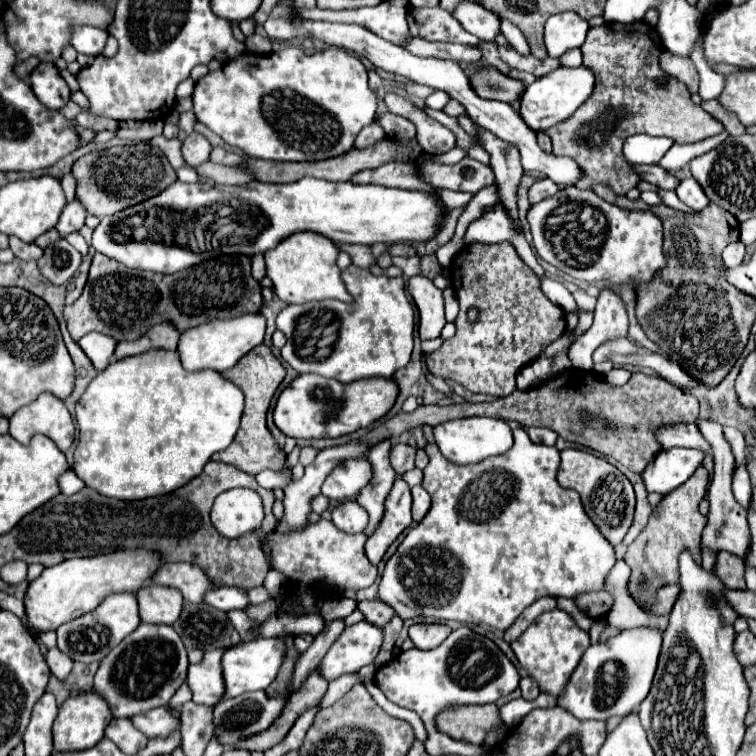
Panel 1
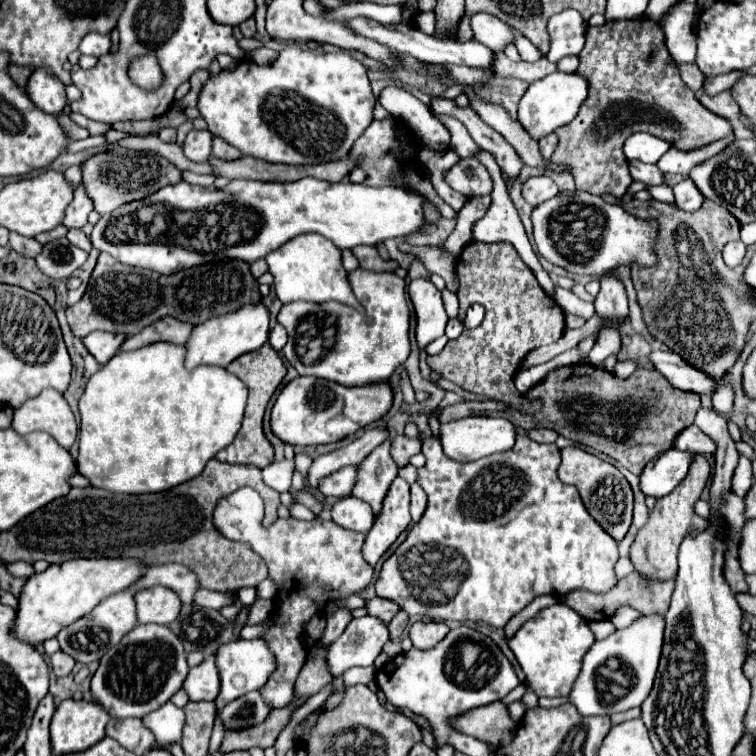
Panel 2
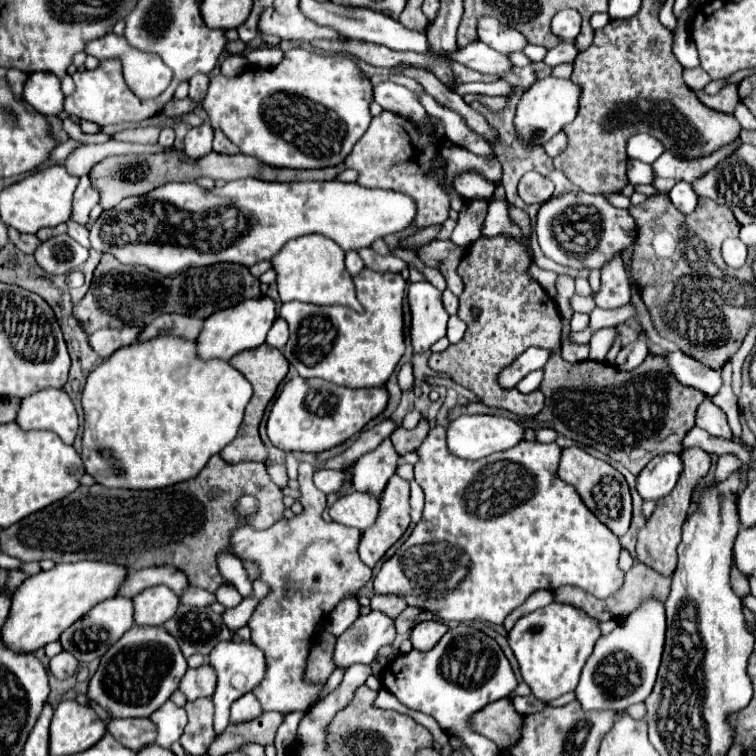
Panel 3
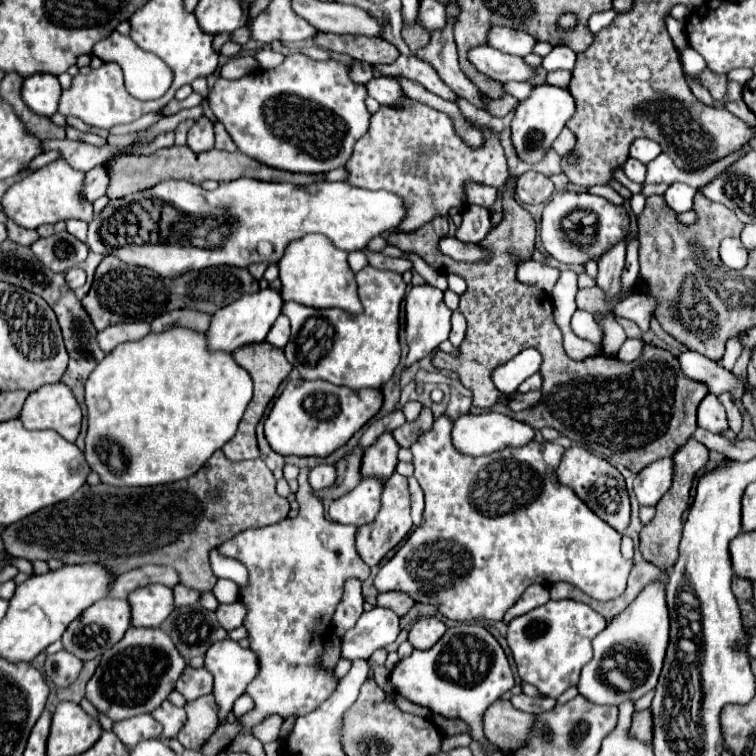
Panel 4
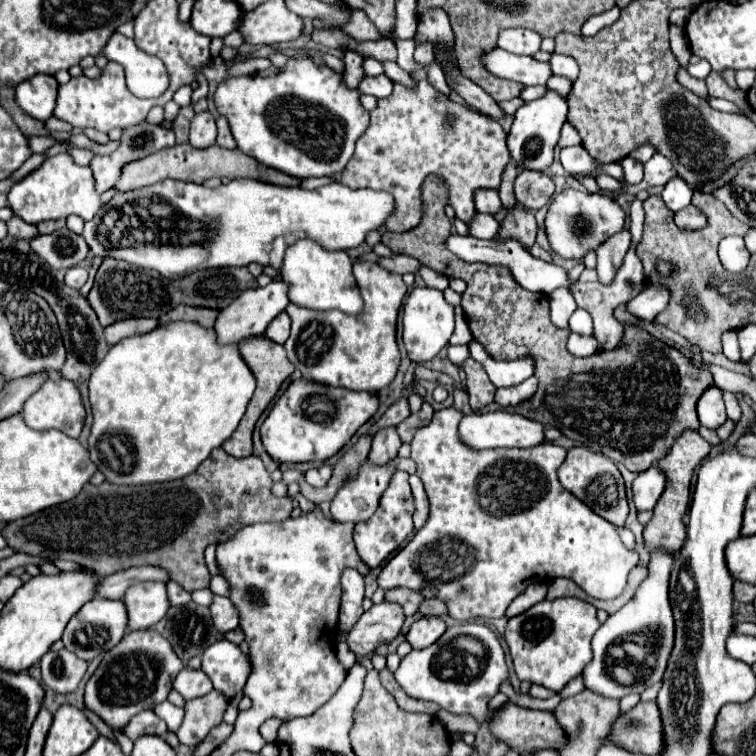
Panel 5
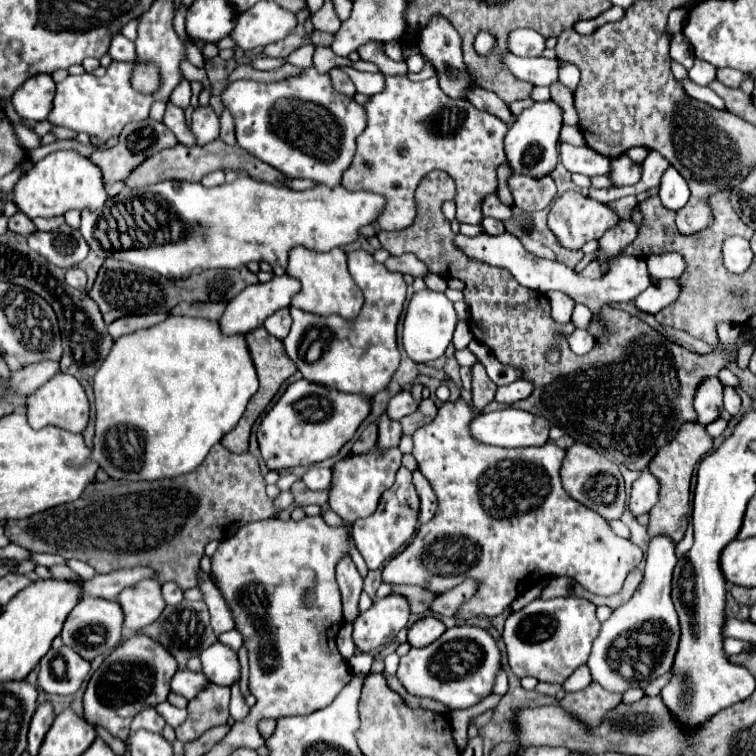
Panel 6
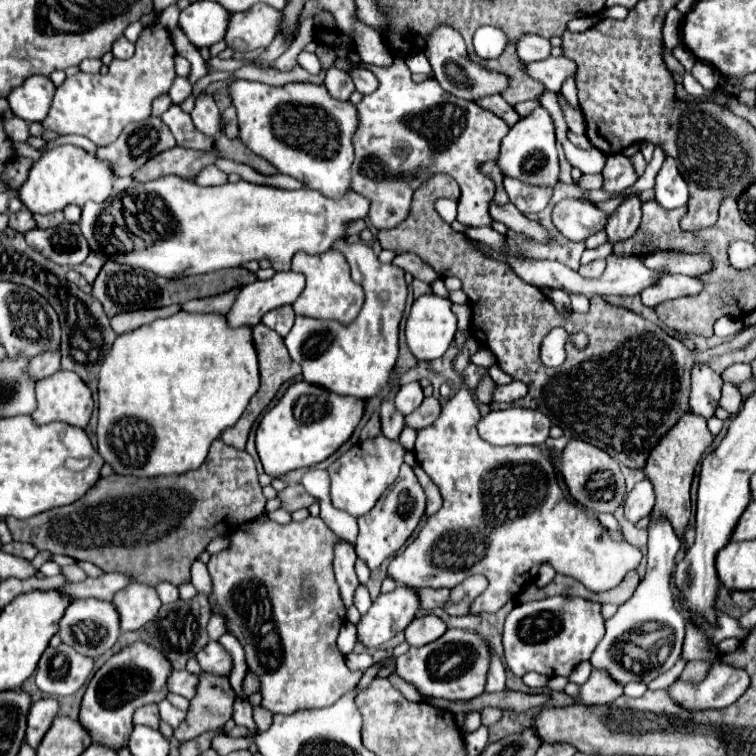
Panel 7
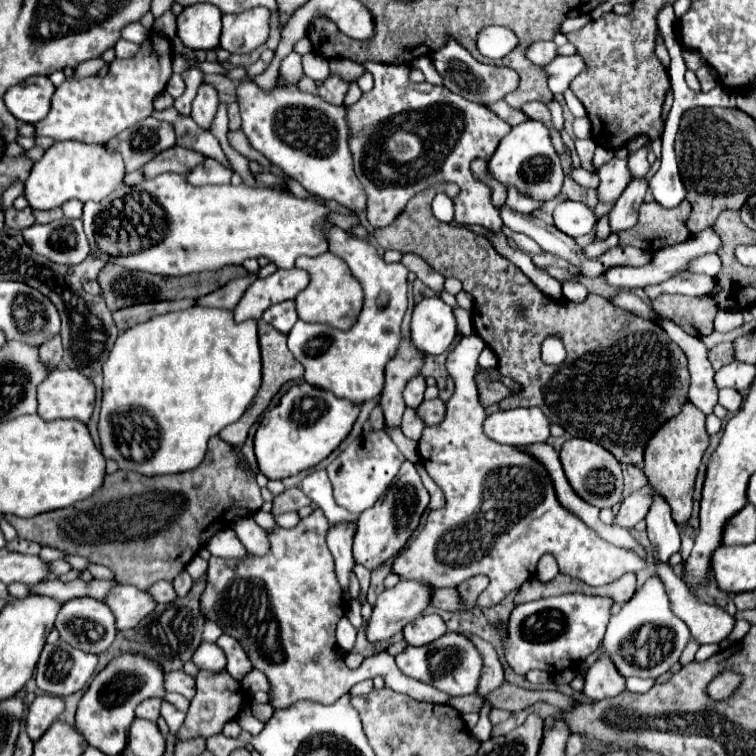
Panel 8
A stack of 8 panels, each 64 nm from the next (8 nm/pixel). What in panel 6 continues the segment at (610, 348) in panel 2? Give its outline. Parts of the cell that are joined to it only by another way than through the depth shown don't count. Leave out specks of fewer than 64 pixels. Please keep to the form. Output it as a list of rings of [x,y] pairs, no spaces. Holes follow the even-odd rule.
[[[576,304],[576,308],[574,308],[574,314],[572,314],[572,324],[574,324],[578,330],[588,330],[588,324],[590,324],[590,320],[592,320],[592,314],[590,314],[590,310],[588,310],[586,306],[580,306],[580,304]]]

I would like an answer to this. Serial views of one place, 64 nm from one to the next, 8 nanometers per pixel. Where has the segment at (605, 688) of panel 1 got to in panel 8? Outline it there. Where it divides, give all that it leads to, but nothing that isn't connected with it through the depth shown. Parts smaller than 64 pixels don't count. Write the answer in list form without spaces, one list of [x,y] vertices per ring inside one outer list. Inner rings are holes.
[[[654,494],[652,508],[646,514],[646,524],[652,544],[652,556],[668,564],[670,556],[680,550],[680,528],[674,524],[668,504],[658,494]],[[654,574],[644,582],[642,588],[636,590],[636,594],[622,606],[622,610],[610,618],[598,658],[608,656],[624,678],[658,678],[678,662],[688,640],[688,626],[670,610],[664,582],[658,574]]]

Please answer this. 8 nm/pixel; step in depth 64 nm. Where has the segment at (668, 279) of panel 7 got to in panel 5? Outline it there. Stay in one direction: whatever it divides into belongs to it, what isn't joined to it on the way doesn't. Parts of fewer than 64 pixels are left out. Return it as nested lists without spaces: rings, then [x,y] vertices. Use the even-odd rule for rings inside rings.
[[[648,284],[636,298],[626,302],[626,310],[642,322],[652,322],[668,304],[668,290]]]

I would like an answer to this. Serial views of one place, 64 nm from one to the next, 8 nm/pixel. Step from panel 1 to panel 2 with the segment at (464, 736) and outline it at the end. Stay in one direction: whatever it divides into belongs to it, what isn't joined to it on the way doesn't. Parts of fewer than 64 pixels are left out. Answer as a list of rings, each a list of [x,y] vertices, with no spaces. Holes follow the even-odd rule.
[[[502,702],[472,708],[456,716],[452,726],[458,728],[458,732],[474,736],[476,740],[484,740],[496,748],[508,744],[516,732],[516,724],[510,720],[508,710]]]

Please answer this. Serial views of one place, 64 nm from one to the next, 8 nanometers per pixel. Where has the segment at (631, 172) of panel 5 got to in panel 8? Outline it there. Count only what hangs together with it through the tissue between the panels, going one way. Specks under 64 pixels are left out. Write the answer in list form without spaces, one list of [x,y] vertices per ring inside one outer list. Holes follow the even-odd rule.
[[[616,156],[608,164],[604,164],[604,168],[598,168],[598,176],[600,176],[598,198],[602,202],[618,200],[620,194],[624,192],[624,188],[632,180],[632,174],[628,170],[628,162],[626,160],[620,160]]]

